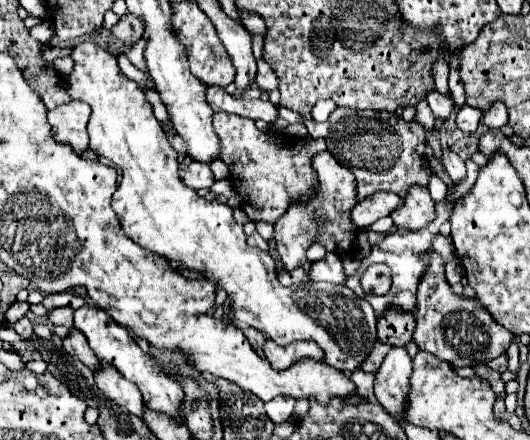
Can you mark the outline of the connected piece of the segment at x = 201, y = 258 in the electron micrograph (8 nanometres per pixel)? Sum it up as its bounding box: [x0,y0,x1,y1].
[67,42,377,370]

